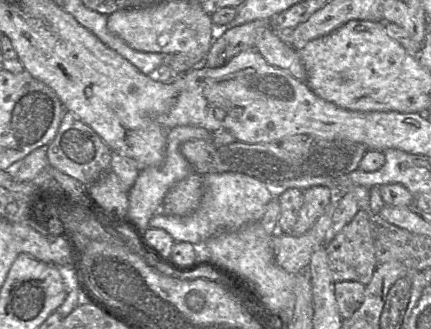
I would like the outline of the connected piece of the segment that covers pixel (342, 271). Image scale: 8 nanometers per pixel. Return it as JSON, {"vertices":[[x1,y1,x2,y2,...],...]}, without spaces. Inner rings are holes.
{"vertices":[[359,210,353,220,326,245,329,267,334,281,353,281,364,285,370,283,377,268,375,246,372,236,370,211]]}

